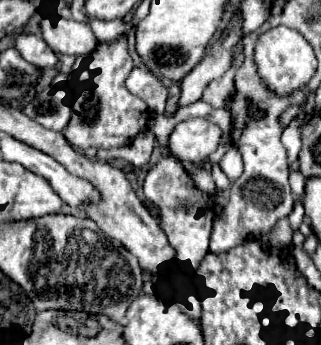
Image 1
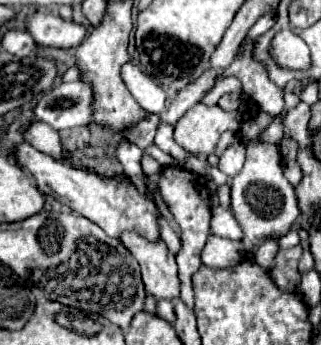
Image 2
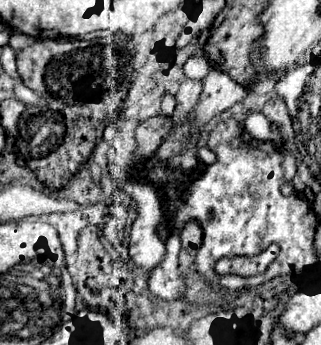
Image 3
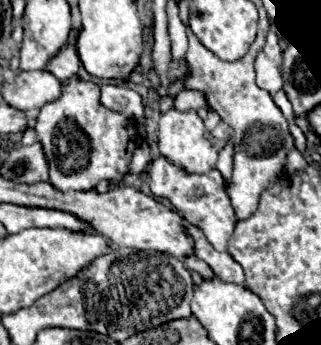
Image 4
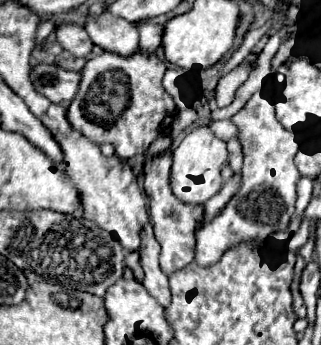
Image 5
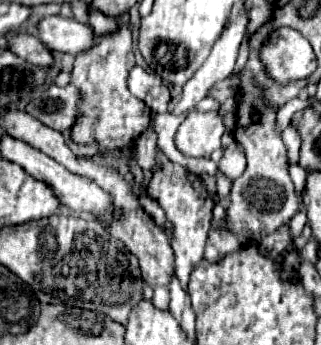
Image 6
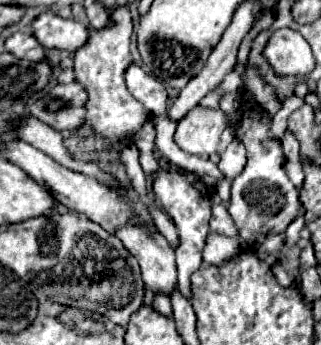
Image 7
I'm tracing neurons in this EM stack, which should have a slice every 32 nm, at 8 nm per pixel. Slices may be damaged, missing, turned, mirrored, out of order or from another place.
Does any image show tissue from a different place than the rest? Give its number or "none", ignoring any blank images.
3

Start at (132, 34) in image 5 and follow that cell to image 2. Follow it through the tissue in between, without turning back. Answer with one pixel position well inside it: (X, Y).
(48, 30)

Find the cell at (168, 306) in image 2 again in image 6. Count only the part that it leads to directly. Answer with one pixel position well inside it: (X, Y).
(160, 299)

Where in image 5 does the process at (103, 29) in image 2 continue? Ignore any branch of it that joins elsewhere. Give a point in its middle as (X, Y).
(122, 101)

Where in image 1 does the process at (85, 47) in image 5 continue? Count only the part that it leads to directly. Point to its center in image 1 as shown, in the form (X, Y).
(33, 48)

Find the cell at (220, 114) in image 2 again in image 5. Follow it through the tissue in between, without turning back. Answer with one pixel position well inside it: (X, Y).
(198, 163)

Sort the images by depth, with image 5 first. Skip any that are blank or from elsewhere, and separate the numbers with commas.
5, 4, 1, 6, 7, 2

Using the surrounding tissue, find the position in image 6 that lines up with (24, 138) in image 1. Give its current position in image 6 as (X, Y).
(22, 136)

